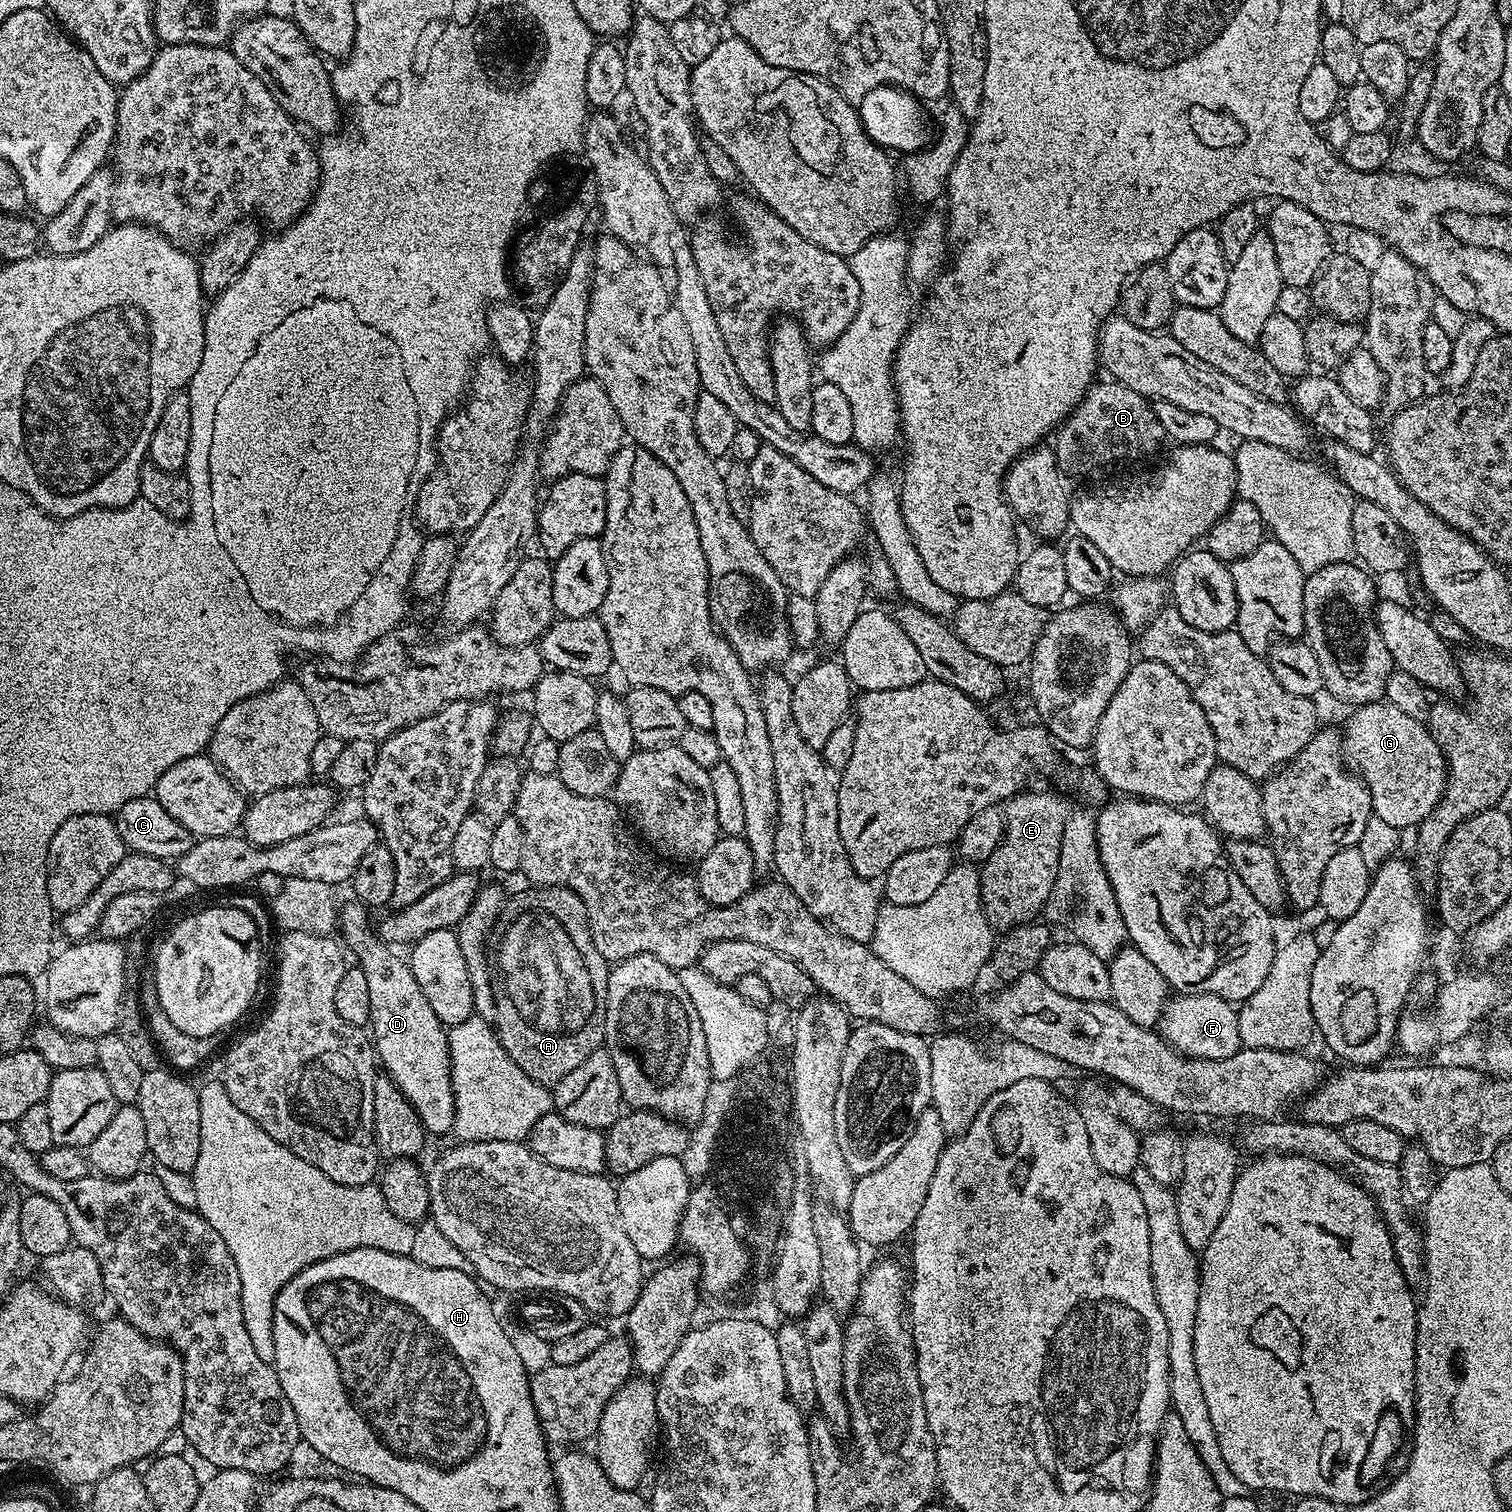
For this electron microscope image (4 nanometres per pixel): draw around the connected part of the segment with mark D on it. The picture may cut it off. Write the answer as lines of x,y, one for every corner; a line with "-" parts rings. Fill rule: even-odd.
359,902
345,903
340,909
338,932
344,935
342,944
349,953
356,955
355,963
366,974
370,990
370,1039
376,1049
379,1063
389,1080
398,1086
398,1090
408,1099
410,1106
418,1114
425,1133
440,1136
451,1133
456,1107
452,1093
452,1071
450,1070
450,1046
448,1045
448,1028
440,1021
438,1014
426,1002
422,986
414,978
409,961
399,960
393,949
381,940
375,931
368,929
369,909

